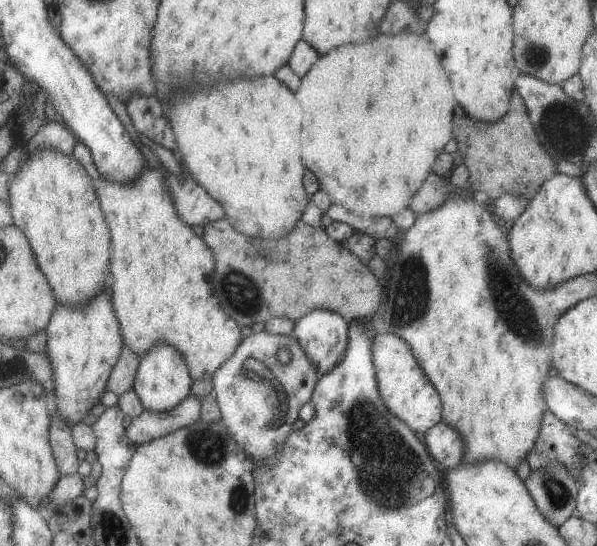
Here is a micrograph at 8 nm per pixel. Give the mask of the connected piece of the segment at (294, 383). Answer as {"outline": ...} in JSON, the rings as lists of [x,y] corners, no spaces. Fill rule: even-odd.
{"outline":[[[264,330],[248,335],[211,379],[221,421],[228,427],[231,437],[254,463],[264,461],[266,465],[274,465],[288,435],[294,431],[294,423],[299,418],[298,411],[304,403],[311,401],[319,375],[314,363],[306,357],[293,335],[272,335]],[[281,348],[287,348],[292,354],[291,362],[287,365],[282,365],[276,356]],[[252,357],[272,371],[273,380],[254,381],[244,378],[243,363]]]}

